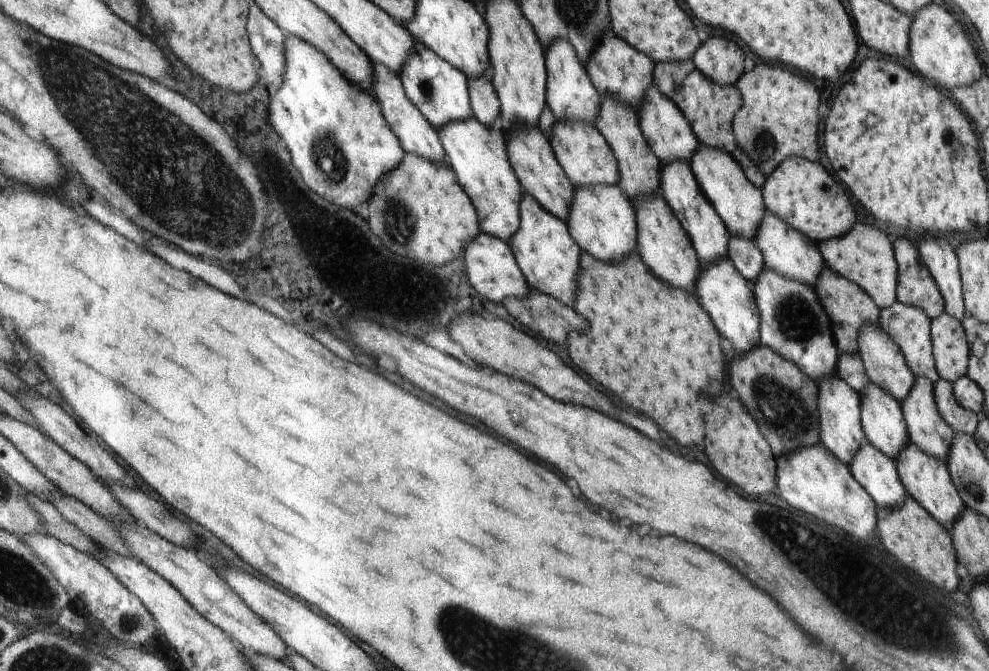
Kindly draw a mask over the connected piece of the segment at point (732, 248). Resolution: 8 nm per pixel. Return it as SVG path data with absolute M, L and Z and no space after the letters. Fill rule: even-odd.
M730 234L727 256L750 284L758 278L765 265L764 255L757 242L743 236Z

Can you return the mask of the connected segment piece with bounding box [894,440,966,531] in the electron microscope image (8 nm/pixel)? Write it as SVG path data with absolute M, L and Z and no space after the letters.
M910 440L905 447L902 447L894 461L900 482L907 494L915 498L935 521L950 531L951 524L966 506L955 489L946 461L931 457Z

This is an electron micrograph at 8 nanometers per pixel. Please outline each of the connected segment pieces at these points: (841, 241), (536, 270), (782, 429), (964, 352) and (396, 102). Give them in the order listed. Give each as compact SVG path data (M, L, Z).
M858 222L849 233L822 241L819 247L825 257L825 266L857 284L858 288L874 299L875 305L880 310L892 306L897 301L898 267L893 244L884 232L880 232L874 226Z
M530 194L521 200L521 220L517 232L508 240L529 287L550 295L566 306L572 306L576 284L580 282L581 247L569 233L568 224L546 210Z
M758 343L730 364L730 384L738 398L750 406L750 414L758 418L774 454L785 455L821 442L820 387L796 363Z
M944 311L931 320L931 337L938 374L951 383L966 375L971 349L962 323Z
M380 63L373 65L373 93L380 103L381 110L388 124L392 127L406 153L420 155L435 163L444 163L448 166L448 155L445 153L444 144L441 142L440 133L427 121L425 115L412 102L405 93L405 87L400 75L391 71L387 66Z

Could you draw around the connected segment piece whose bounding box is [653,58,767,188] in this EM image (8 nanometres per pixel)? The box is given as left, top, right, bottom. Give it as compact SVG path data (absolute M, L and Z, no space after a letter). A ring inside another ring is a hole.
M692 58L664 61L654 65L653 80L657 87L682 110L692 126L700 144L709 147L724 149L738 162L744 175L758 188L763 186L767 179L758 166L748 158L745 150L735 141L733 135L733 116L743 105L741 91L736 85L724 85L714 82L702 73Z

